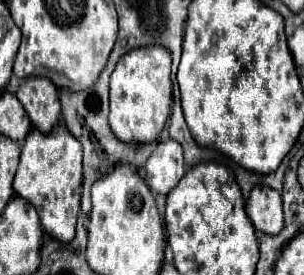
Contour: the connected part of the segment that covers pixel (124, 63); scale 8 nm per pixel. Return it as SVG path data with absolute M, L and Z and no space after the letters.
M163 47L133 49L119 59L111 75L109 127L123 143L153 143L171 115L171 53Z

